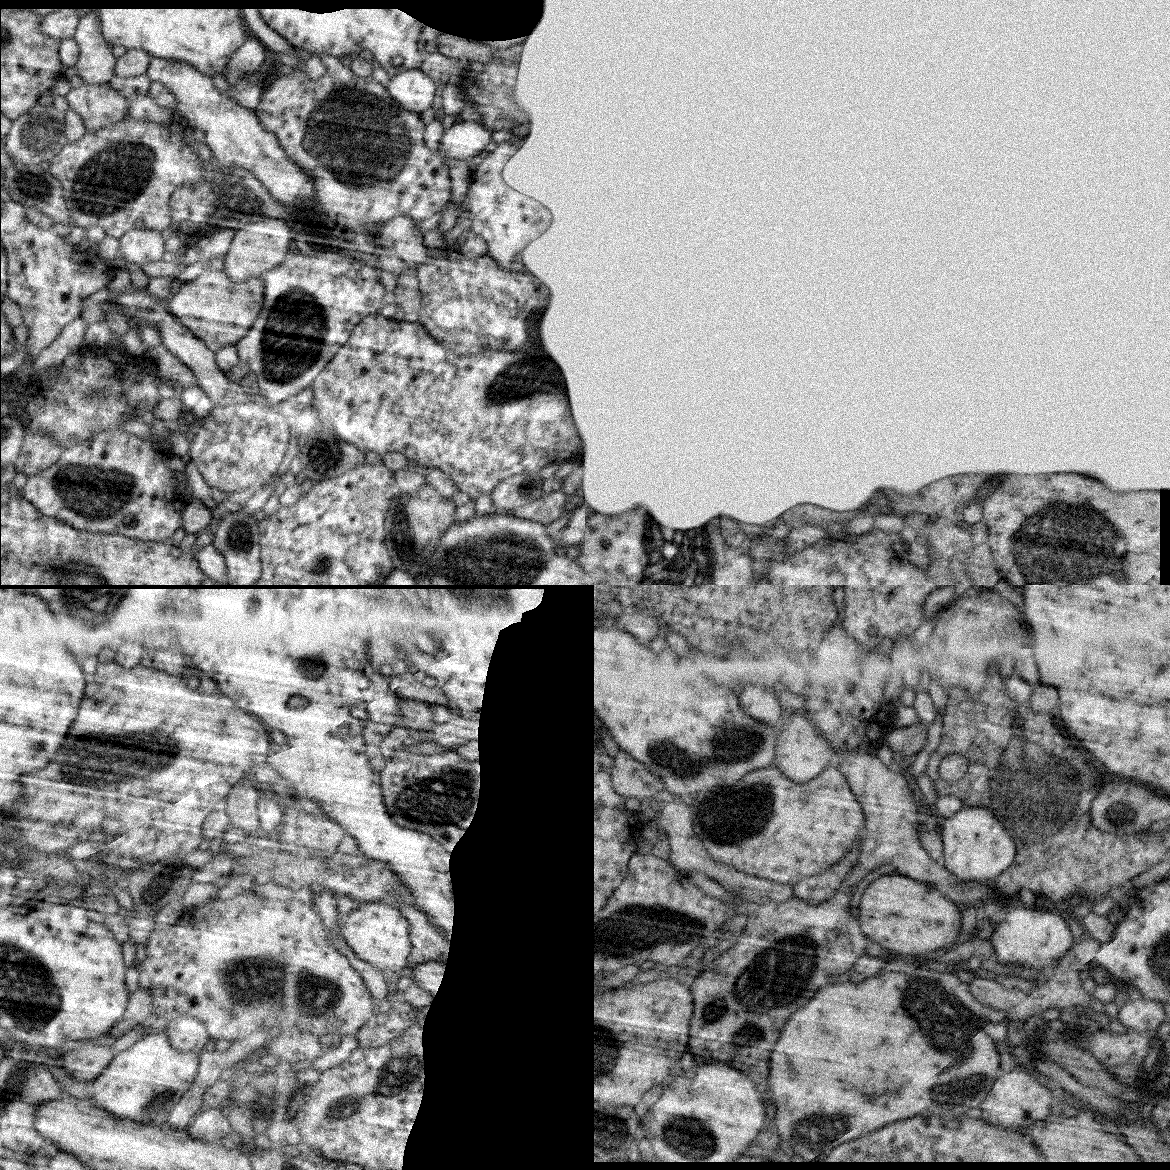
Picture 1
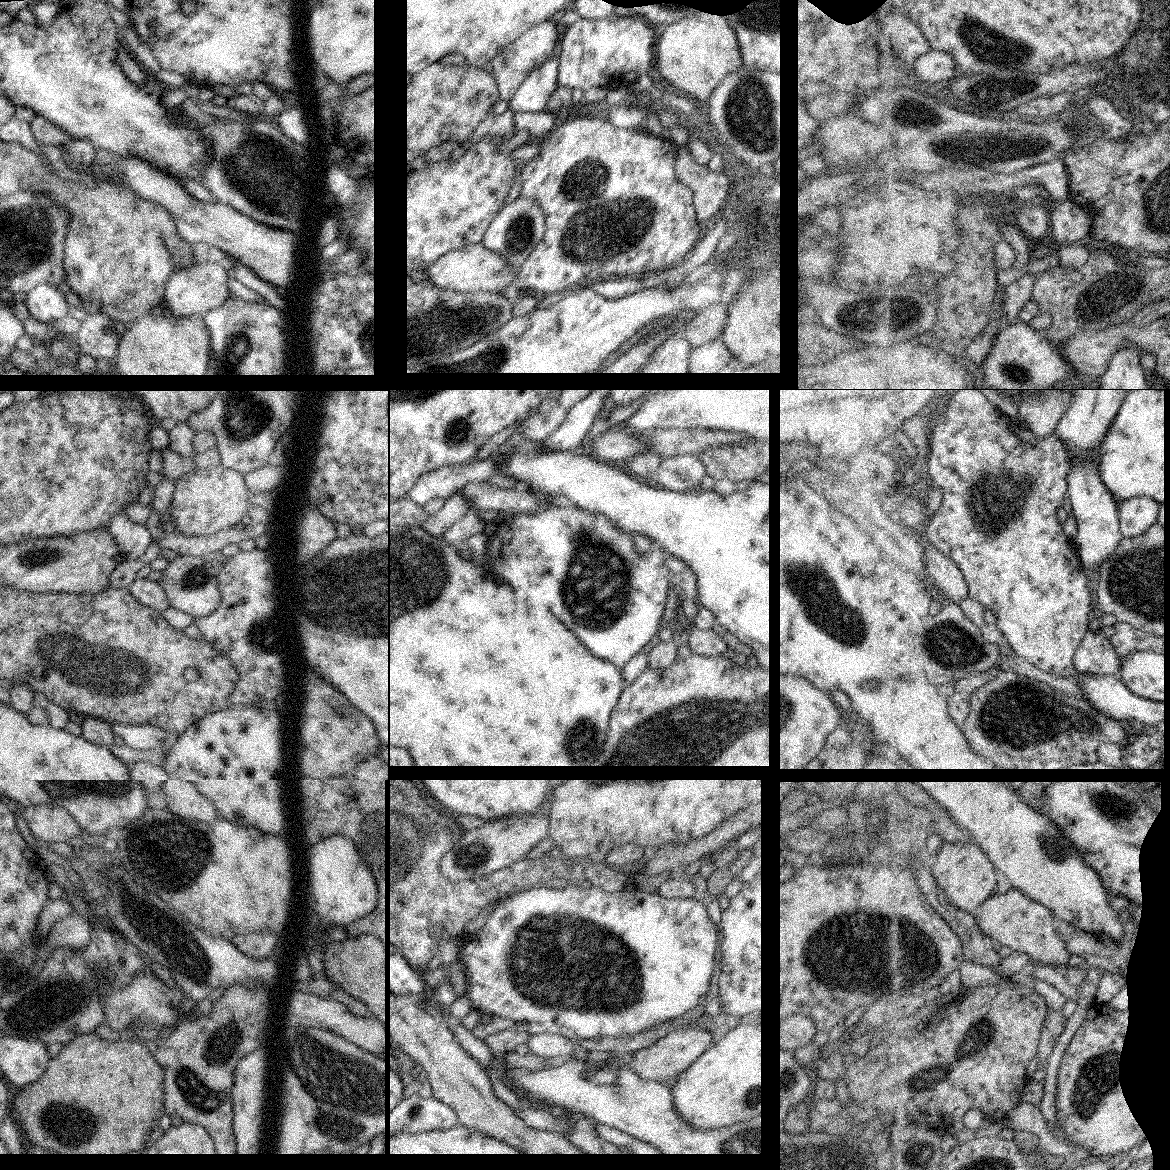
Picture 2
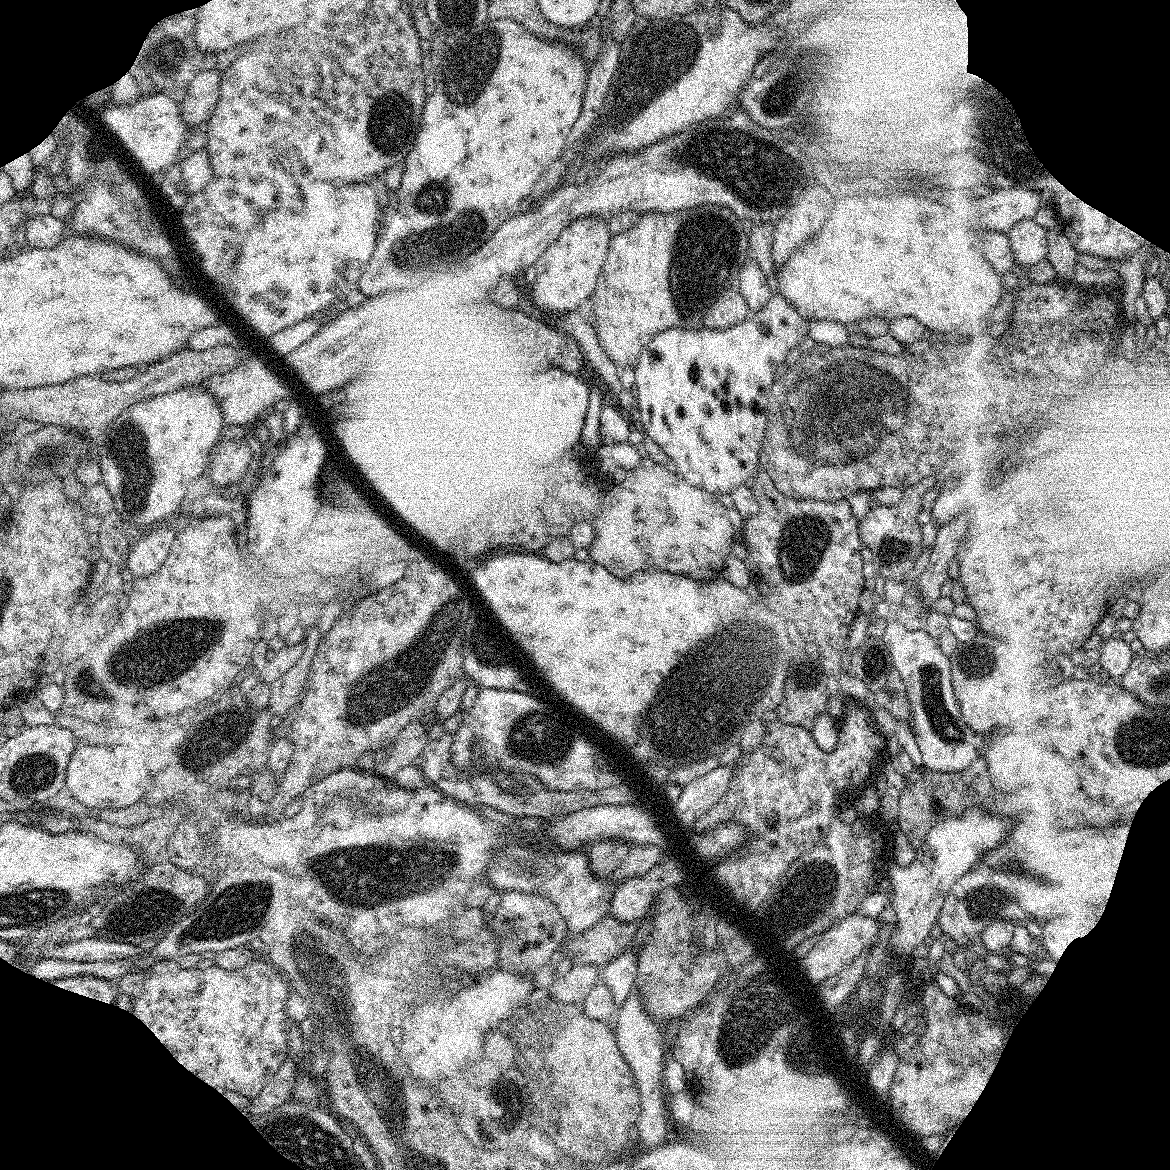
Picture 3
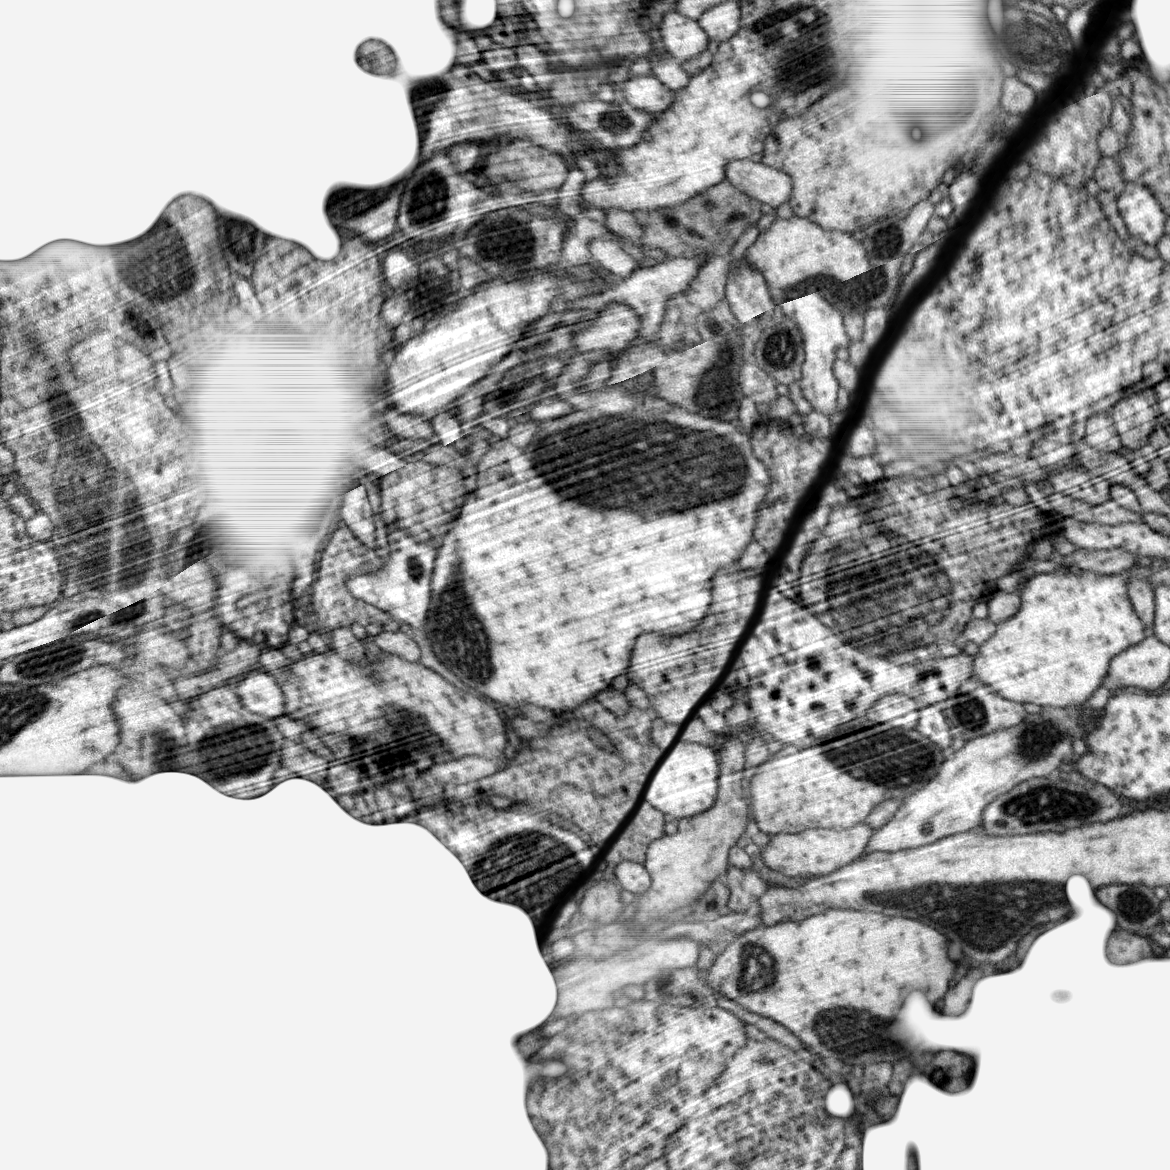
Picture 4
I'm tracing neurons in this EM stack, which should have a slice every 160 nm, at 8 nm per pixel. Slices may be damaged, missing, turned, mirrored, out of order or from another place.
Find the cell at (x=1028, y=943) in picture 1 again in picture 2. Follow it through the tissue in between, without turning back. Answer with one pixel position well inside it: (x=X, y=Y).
(x=395, y=974)

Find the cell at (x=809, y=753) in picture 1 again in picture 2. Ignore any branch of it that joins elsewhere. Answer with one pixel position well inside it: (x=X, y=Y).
(x=185, y=800)

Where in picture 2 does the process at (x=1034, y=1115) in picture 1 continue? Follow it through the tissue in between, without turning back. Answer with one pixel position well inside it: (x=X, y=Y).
(x=412, y=1115)

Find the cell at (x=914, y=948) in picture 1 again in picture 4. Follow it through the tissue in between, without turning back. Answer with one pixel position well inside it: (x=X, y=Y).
(x=816, y=853)

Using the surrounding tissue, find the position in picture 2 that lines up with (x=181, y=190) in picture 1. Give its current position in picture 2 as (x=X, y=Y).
(x=81, y=239)

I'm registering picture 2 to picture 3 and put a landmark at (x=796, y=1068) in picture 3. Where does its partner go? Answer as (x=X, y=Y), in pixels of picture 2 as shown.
(x=619, y=168)

